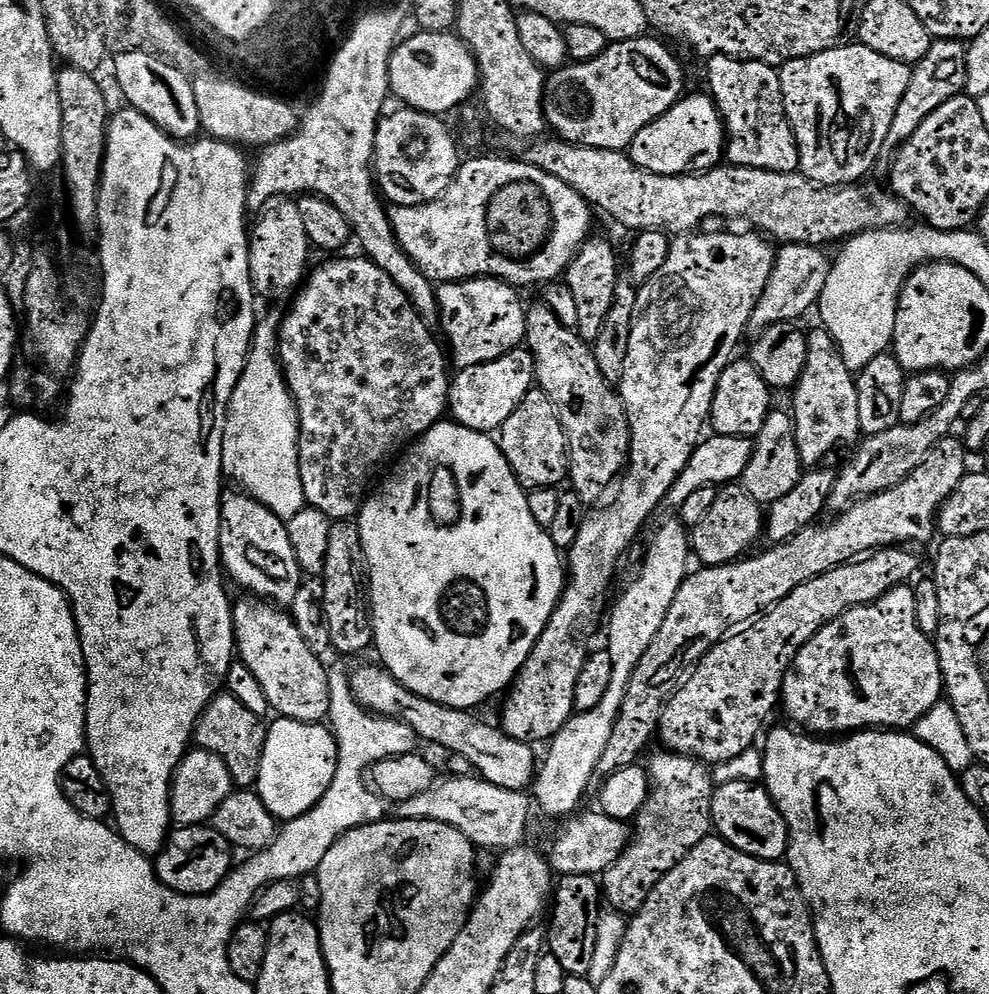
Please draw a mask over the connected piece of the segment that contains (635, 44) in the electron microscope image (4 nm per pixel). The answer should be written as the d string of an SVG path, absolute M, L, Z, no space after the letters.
M637 34L632 40L618 40L609 43L608 48L602 54L598 54L598 58L593 60L581 60L579 62L569 62L563 68L555 69L547 77L544 86L544 122L549 129L552 128L557 137L568 141L570 144L581 144L582 146L590 146L591 148L601 148L602 150L614 150L615 152L623 152L634 142L634 138L638 134L638 130L642 130L646 126L650 126L650 122L654 122L662 114L666 114L680 99L685 95L684 89L684 68L680 65L680 60L667 48L669 45L663 39L655 38L651 40L648 34Z

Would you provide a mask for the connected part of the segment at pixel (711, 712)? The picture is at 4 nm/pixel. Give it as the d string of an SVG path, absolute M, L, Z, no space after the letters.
M908 546L880 548L851 564L802 582L775 608L714 645L700 659L690 682L664 707L658 729L658 740L664 743L661 745L667 751L693 756L709 766L730 762L753 747L765 731L768 715L775 708L777 711L781 703L784 675L802 646L851 608L873 604L890 590L907 585L920 568L920 560L912 552L915 551Z

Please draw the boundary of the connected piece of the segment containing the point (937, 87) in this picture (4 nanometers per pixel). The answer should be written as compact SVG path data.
M933 39L926 58L922 58L913 68L910 86L906 86L906 94L902 94L902 102L898 102L898 110L894 110L894 122L890 122L890 134L886 134L886 142L880 151L880 160L891 161L899 153L906 142L914 138L914 130L938 110L950 98L961 95L966 86L966 54L967 47L958 40Z

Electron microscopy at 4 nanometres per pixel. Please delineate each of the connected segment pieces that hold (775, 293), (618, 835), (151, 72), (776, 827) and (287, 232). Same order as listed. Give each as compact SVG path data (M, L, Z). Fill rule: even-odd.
M814 244L783 245L777 253L770 280L748 323L747 333L758 338L772 325L799 321L810 308L820 303L822 290L828 287L828 275L834 271L833 261L823 247Z
M599 810L583 812L563 821L564 829L557 834L556 841L552 844L550 863L560 876L582 874L599 877L610 870L610 866L614 866L620 855L628 849L630 828L625 821L610 818Z
M120 52L117 57L116 84L128 99L127 107L137 108L174 140L191 142L201 135L198 102L194 102L192 80L185 72L153 52Z
M739 780L719 785L712 793L715 835L759 860L783 861L788 854L788 824L763 783Z
M288 198L274 200L257 220L260 221L257 224L255 221L251 225L248 242L252 289L260 298L284 296L287 292L295 293L309 275L308 255L313 255L314 252L312 243L306 238L306 229L302 222L302 213L298 210L298 203Z

